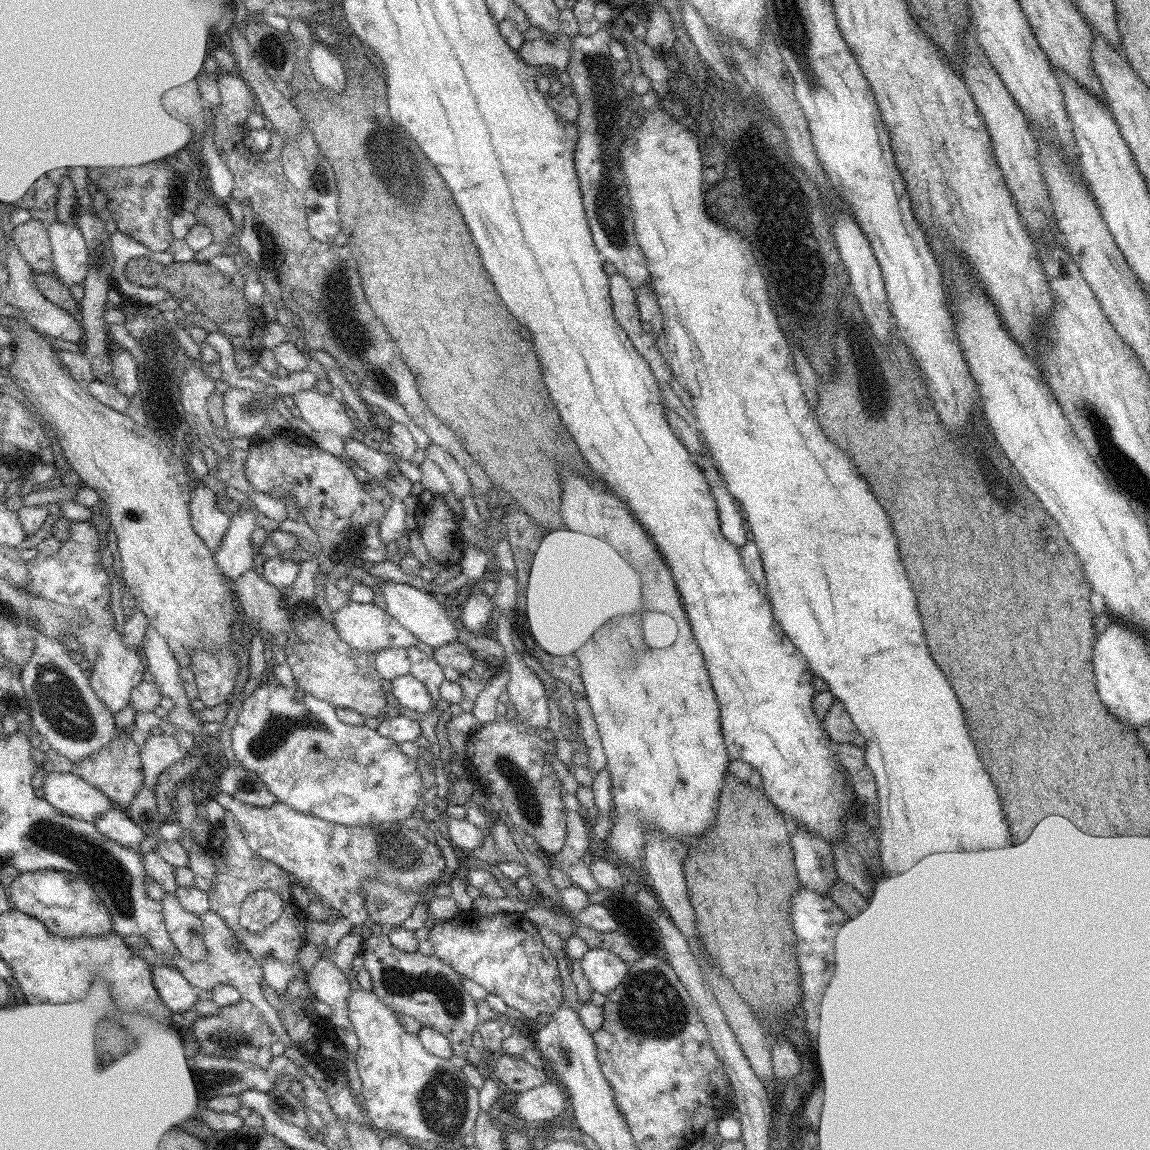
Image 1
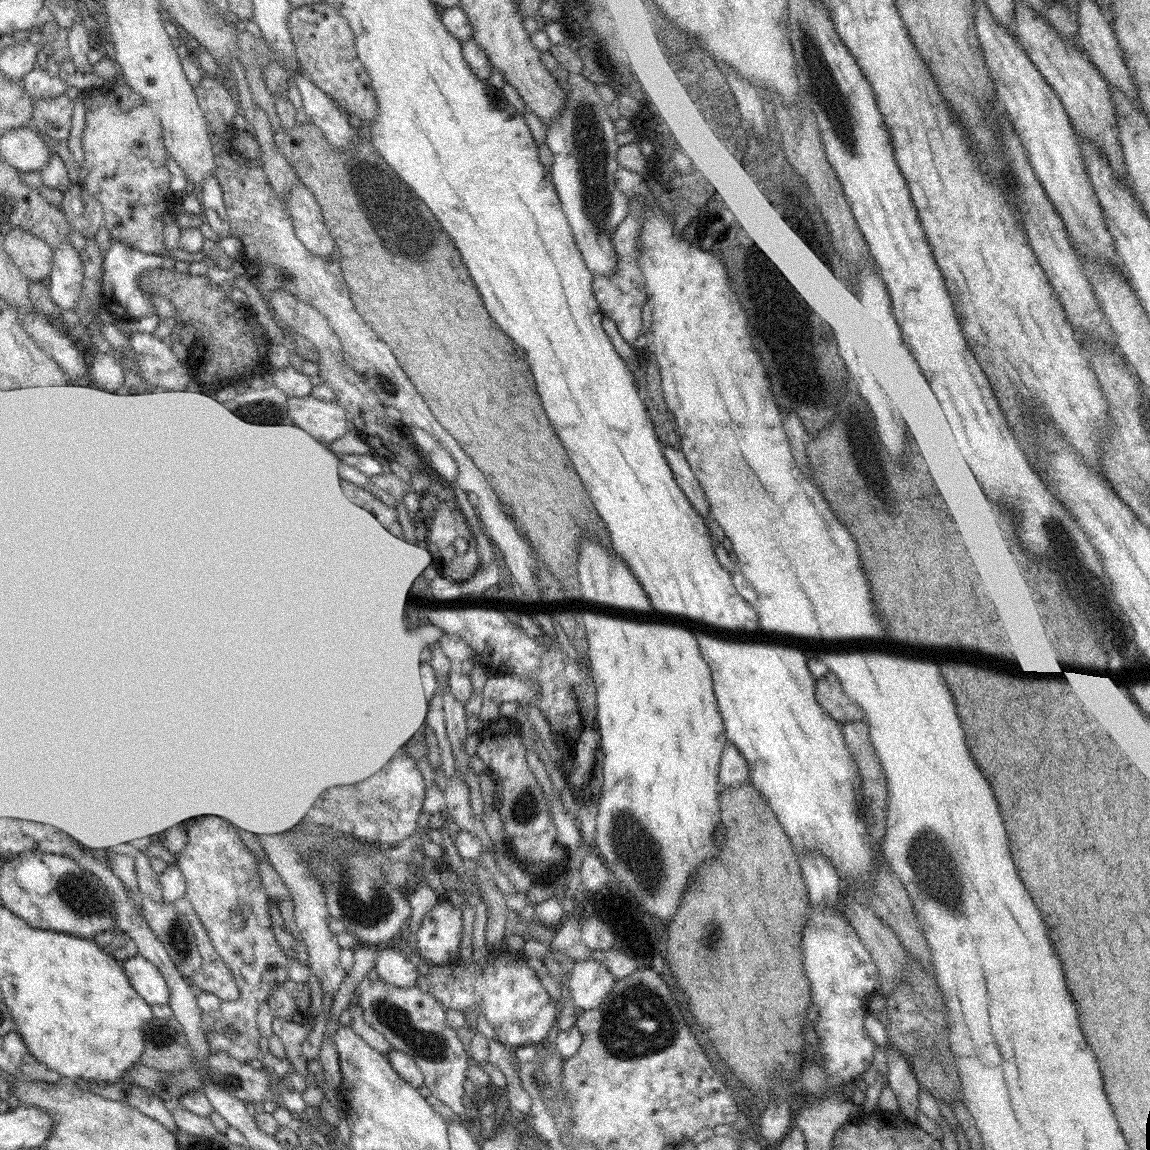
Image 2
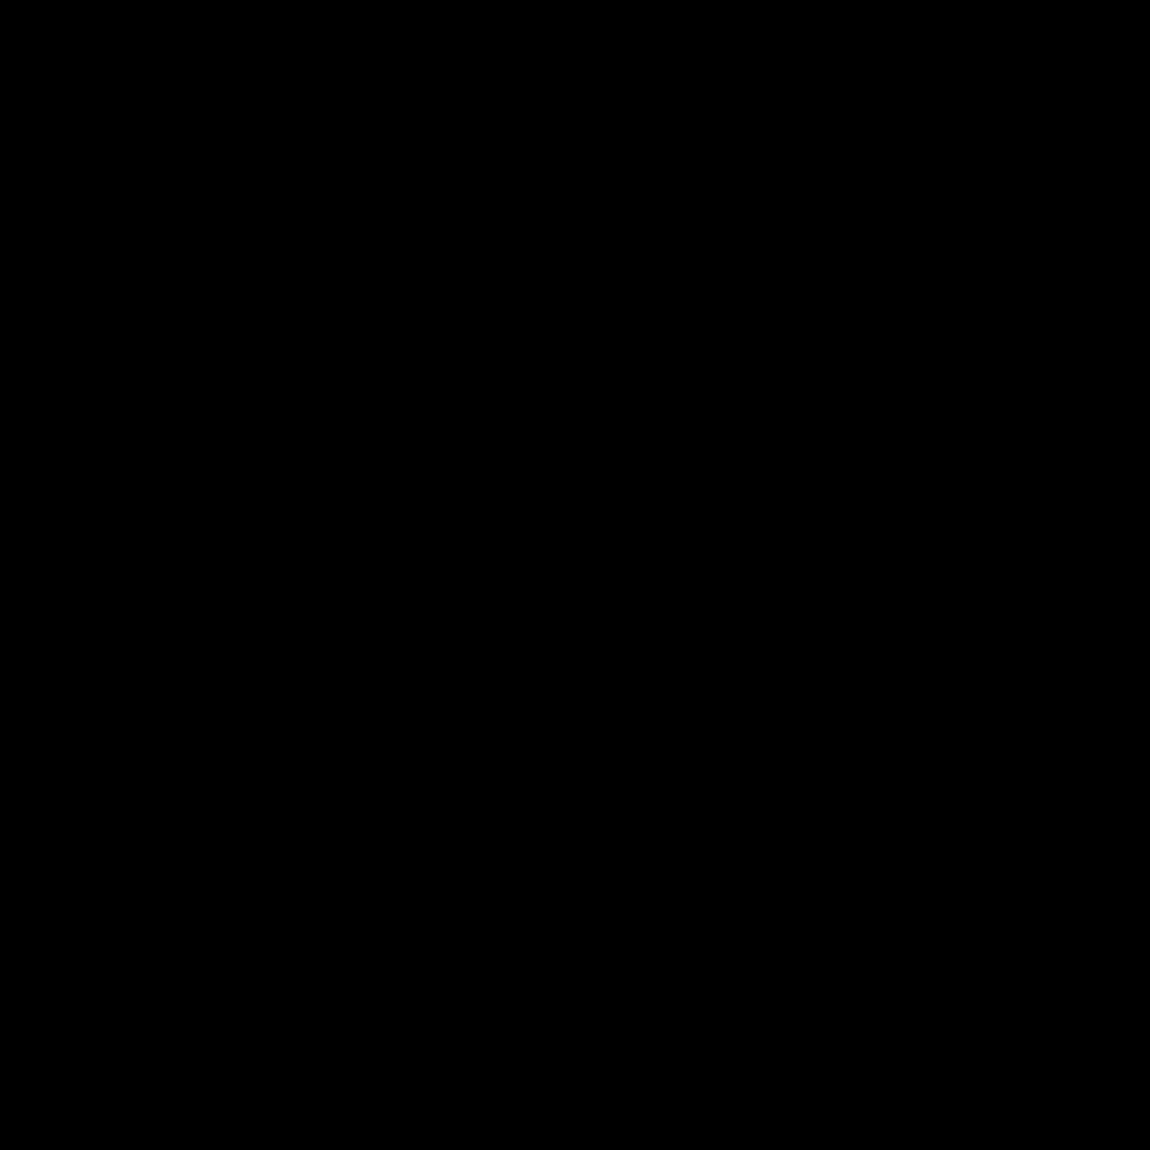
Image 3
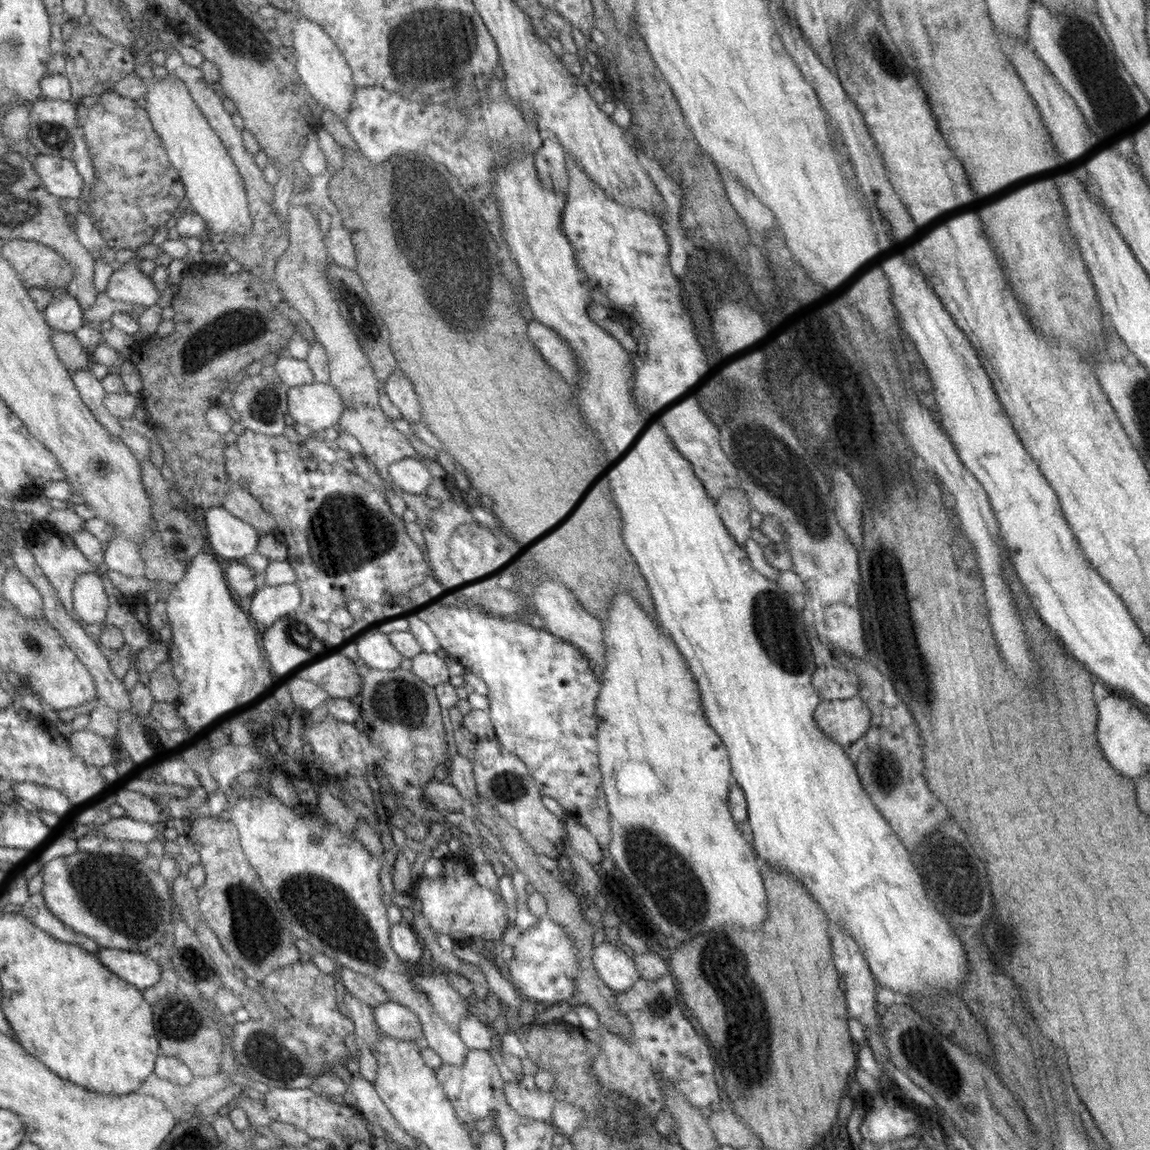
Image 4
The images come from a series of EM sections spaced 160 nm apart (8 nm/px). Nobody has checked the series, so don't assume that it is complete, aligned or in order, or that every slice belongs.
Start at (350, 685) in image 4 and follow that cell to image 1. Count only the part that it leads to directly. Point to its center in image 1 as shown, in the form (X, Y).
(322, 665)

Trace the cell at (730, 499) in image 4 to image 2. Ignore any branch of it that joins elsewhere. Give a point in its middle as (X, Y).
(684, 475)

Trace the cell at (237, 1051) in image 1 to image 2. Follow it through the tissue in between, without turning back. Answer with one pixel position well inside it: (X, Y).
(219, 870)

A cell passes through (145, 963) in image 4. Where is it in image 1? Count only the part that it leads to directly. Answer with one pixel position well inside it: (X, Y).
(171, 986)

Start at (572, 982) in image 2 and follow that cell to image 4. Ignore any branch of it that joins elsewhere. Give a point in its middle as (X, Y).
(619, 972)

